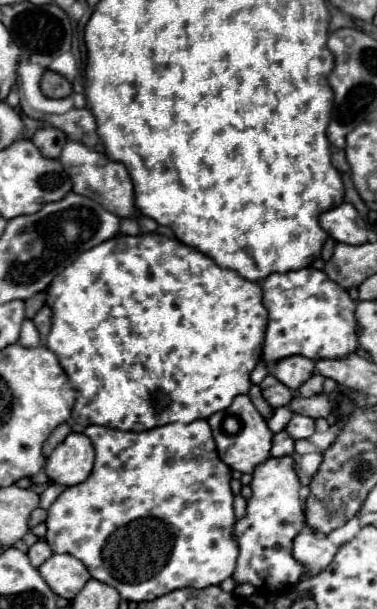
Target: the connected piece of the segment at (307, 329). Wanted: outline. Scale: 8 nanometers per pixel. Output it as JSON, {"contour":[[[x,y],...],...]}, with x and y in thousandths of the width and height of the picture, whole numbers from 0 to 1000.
{"contour":[[[798,440],[756,450],[719,450],[698,463],[698,502],[714,512],[714,529],[692,591],[714,608],[745,588],[767,585],[809,585],[820,591],[915,588],[926,575],[952,575],[942,522],[947,496],[851,443]]]}

